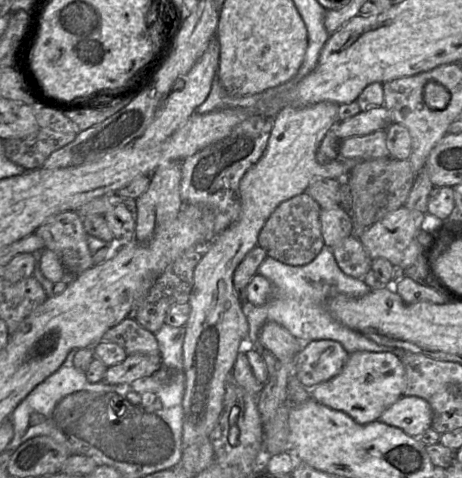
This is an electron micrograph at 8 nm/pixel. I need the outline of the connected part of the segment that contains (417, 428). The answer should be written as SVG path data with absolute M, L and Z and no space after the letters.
M403 395L378 420L397 427L412 437L420 437L431 427L432 409L421 397Z

